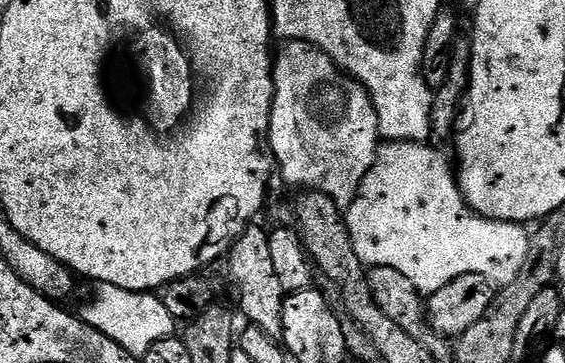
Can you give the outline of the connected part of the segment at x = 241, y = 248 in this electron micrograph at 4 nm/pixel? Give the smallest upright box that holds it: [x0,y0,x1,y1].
[225,225,285,339]

